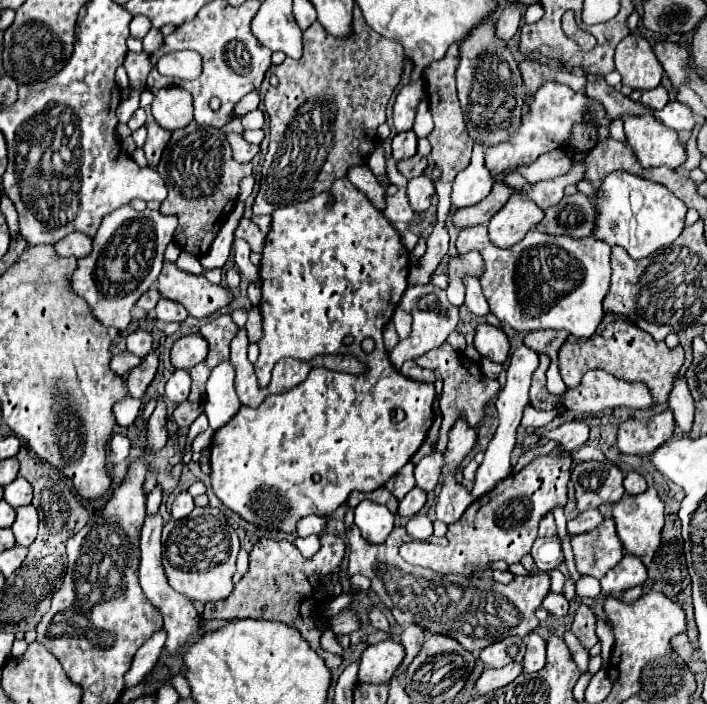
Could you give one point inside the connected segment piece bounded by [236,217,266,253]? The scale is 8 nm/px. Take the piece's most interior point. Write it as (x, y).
(246, 229)

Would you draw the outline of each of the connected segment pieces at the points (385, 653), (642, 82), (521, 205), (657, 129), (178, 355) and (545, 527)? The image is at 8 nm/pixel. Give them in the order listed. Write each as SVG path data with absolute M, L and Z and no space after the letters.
M392 639L370 645L360 657L358 681L362 683L388 683L404 659L402 643Z
M628 35L618 43L614 63L616 63L616 71L622 75L622 83L632 89L654 89L660 85L664 69L662 69L660 61L656 59L650 43L640 35Z
M514 193L512 199L490 219L488 233L496 247L516 245L532 227L544 219L544 211L528 197Z
M626 115L622 117L628 145L644 167L666 165L680 167L686 161L686 151L678 141L678 133L668 129L652 115Z
M186 335L180 337L174 345L172 345L172 353L170 353L170 361L176 369L192 369L194 365L198 365L200 361L204 361L208 355L208 343L202 335Z
M548 513L548 515L544 515L544 519L540 521L538 537L552 537L552 535L556 535L556 525L554 525L552 513Z

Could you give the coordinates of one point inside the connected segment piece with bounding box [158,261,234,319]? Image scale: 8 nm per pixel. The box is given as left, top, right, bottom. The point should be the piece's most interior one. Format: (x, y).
(201, 298)

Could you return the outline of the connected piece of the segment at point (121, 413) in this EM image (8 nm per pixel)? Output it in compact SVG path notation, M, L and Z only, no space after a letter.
M124 397L122 401L118 401L114 405L114 419L116 424L120 427L128 427L136 421L138 413L140 413L140 407L142 407L142 401L140 399L134 399L134 397Z

